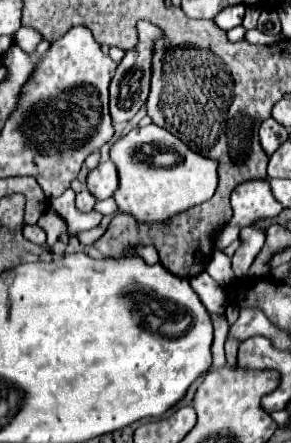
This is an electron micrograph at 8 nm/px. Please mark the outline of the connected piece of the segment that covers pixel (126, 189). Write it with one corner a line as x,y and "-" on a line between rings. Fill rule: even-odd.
153,123
131,129
125,137
111,145
109,153
119,173
119,189
115,191
113,199
121,213
133,215
139,223
167,223
173,215
211,199
217,189
217,161
193,153
183,141
-
145,143
163,143
163,147
173,147
179,153
177,163
163,169
145,165
137,155
133,155
133,151

